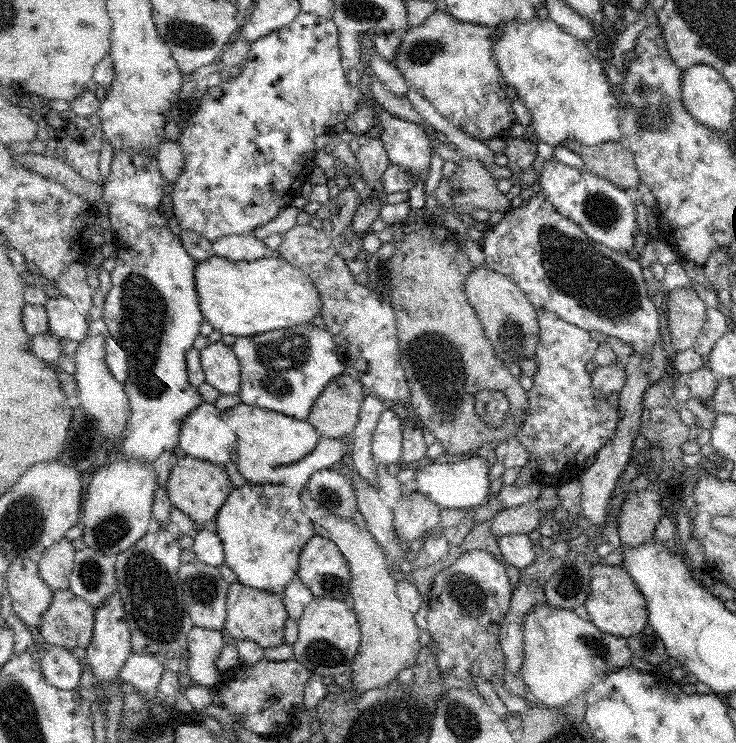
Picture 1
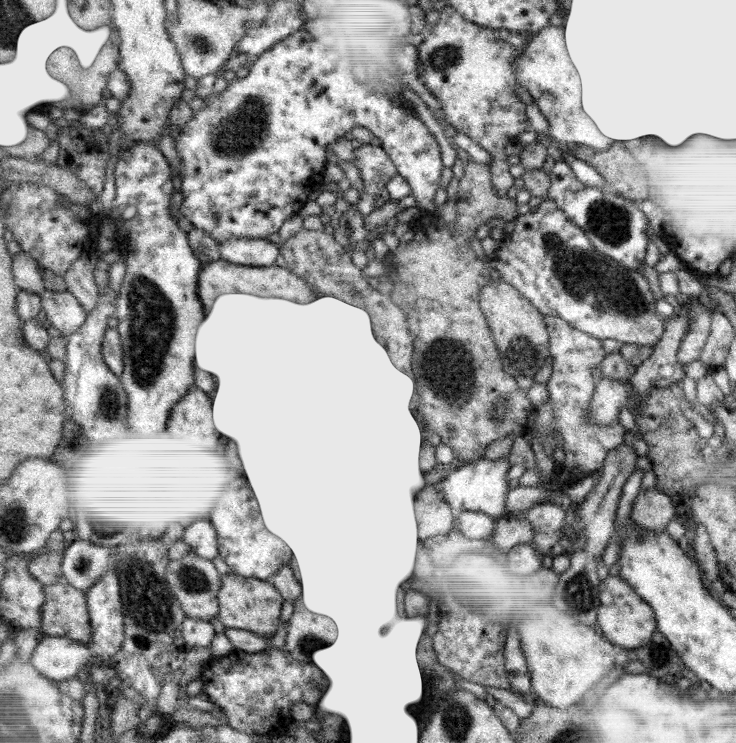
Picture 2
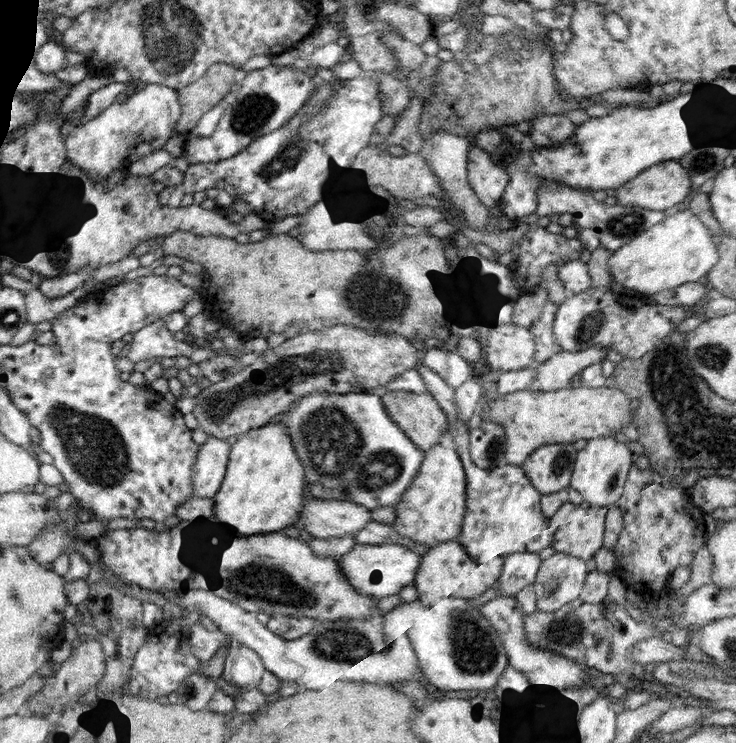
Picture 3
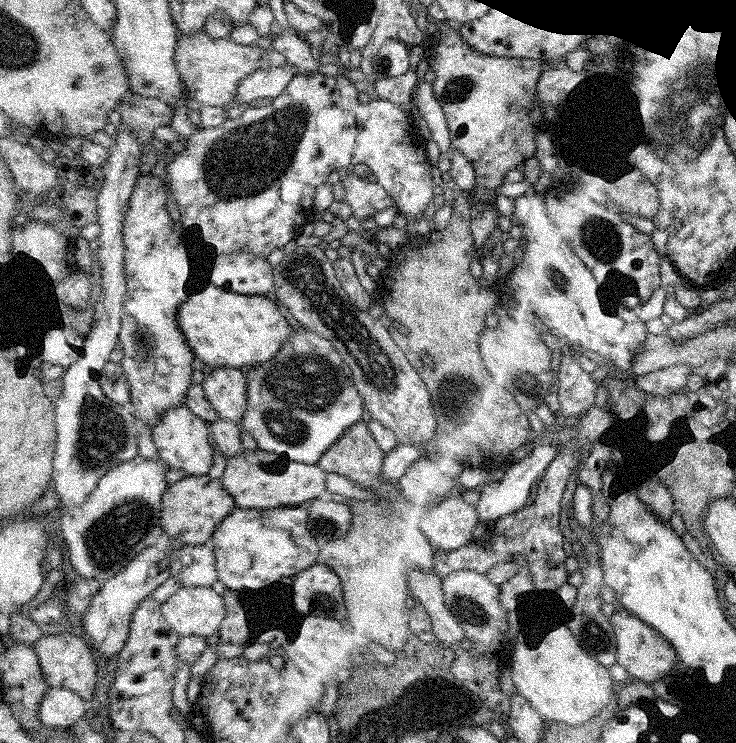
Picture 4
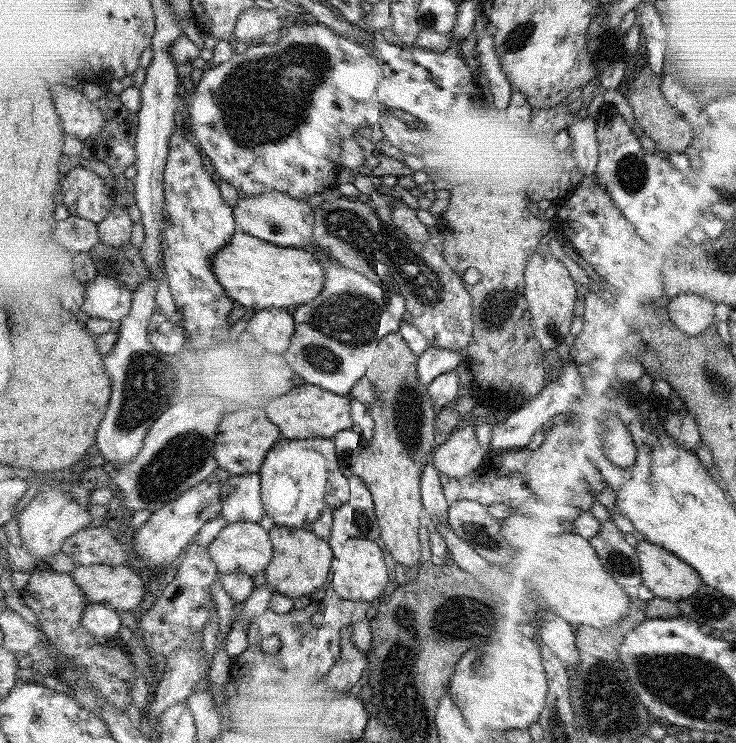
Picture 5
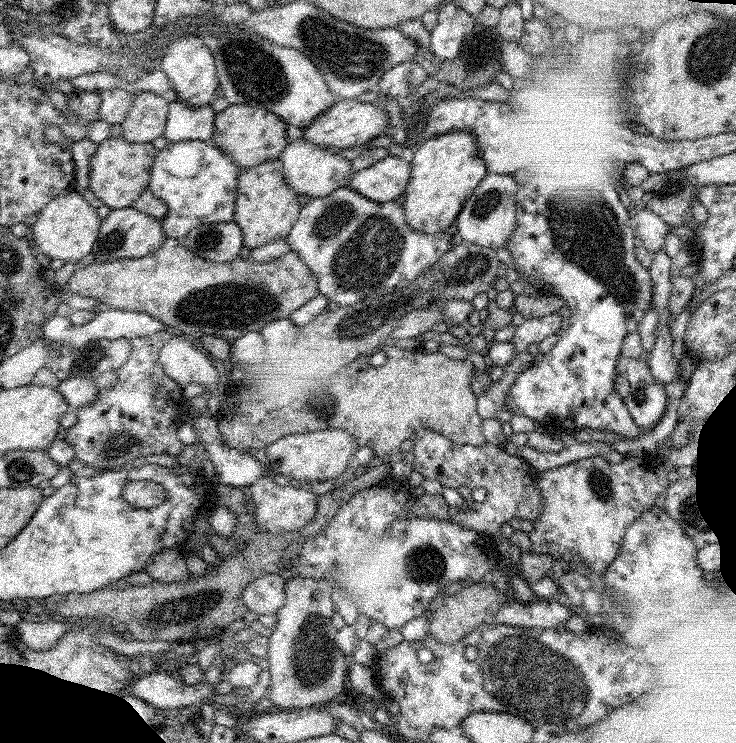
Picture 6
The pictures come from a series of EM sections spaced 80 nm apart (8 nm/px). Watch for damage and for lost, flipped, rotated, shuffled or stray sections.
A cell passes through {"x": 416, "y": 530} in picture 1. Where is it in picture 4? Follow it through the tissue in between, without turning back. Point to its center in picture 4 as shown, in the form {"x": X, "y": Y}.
{"x": 450, "y": 525}

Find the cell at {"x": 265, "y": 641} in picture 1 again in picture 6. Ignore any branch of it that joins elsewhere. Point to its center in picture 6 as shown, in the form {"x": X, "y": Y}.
{"x": 119, "y": 173}

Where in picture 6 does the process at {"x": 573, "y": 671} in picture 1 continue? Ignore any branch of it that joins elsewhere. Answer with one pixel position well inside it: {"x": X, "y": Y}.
{"x": 25, "y": 419}

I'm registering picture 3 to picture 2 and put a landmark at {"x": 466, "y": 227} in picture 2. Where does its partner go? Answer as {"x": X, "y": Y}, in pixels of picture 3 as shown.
{"x": 231, "y": 257}

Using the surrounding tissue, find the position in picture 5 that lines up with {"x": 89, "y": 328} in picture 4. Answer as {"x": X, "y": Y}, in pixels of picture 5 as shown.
{"x": 134, "y": 277}

